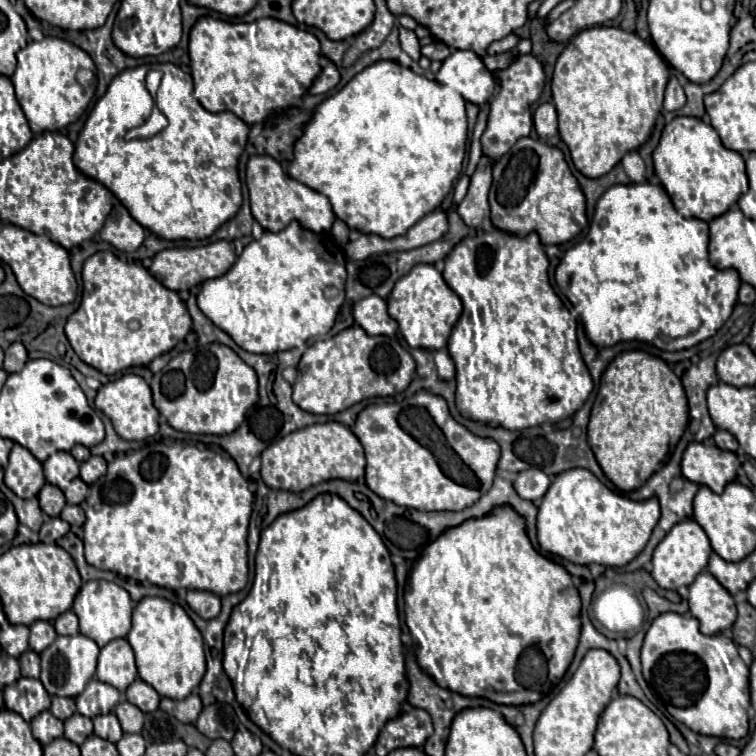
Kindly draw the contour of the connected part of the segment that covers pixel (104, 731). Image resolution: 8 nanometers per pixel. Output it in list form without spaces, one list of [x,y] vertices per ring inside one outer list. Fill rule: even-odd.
[[[108,713],[108,715],[98,715],[94,721],[94,733],[110,743],[118,743],[120,737],[124,735],[118,719],[114,713]]]

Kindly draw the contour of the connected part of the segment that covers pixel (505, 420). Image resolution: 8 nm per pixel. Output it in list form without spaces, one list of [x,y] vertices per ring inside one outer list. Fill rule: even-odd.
[[[492,229],[488,233],[478,233],[474,237],[466,237],[462,239],[452,253],[446,257],[446,267],[444,267],[444,279],[446,283],[458,293],[458,297],[462,299],[464,311],[458,319],[458,323],[452,329],[450,341],[448,341],[448,353],[456,365],[456,407],[458,411],[472,421],[480,421],[486,423],[490,427],[504,427],[510,431],[520,431],[520,429],[528,429],[528,427],[536,427],[542,423],[558,423],[564,421],[568,417],[572,417],[588,399],[590,391],[592,391],[592,377],[588,373],[588,367],[582,361],[582,355],[578,351],[578,341],[576,341],[576,319],[568,313],[568,309],[564,307],[562,299],[554,293],[550,279],[548,279],[548,257],[544,253],[544,247],[538,239],[536,233],[530,233],[526,237],[512,237],[508,233],[502,233],[498,229]]]

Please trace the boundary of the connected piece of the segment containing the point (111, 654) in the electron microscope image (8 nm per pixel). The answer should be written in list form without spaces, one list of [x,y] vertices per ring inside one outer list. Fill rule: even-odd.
[[[114,639],[112,643],[100,649],[96,677],[116,687],[120,693],[124,693],[138,677],[134,665],[134,651],[126,639]]]

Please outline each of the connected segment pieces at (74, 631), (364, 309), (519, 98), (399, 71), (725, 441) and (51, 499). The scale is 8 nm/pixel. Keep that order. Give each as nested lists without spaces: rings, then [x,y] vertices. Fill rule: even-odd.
[[[72,611],[62,613],[56,621],[54,621],[54,629],[58,635],[78,635],[78,619]]]
[[[378,295],[354,303],[354,321],[368,335],[394,335],[398,329],[396,321],[386,311],[386,303]]]
[[[518,55],[516,59],[510,61],[510,65],[502,71],[496,71],[494,77],[500,81],[500,89],[498,95],[494,95],[490,99],[490,113],[488,113],[488,123],[486,129],[480,137],[482,143],[482,153],[490,159],[490,161],[498,161],[504,153],[508,153],[512,149],[512,145],[520,139],[530,135],[532,131],[532,111],[530,105],[534,101],[538,101],[538,97],[542,95],[544,89],[544,67],[542,63],[534,57],[534,55]]]
[[[378,61],[370,67],[366,67],[362,73],[358,73],[352,81],[346,83],[344,89],[340,89],[336,95],[324,99],[316,111],[312,121],[306,125],[304,135],[296,141],[294,147],[294,159],[288,167],[288,175],[304,185],[308,185],[310,189],[322,193],[324,197],[328,197],[334,213],[338,219],[342,219],[350,229],[356,229],[364,235],[380,235],[384,239],[392,239],[398,235],[406,235],[406,231],[416,225],[426,213],[438,209],[444,201],[444,197],[452,191],[454,181],[460,175],[462,169],[462,161],[464,161],[464,153],[466,153],[466,137],[468,137],[468,129],[466,129],[466,109],[464,109],[466,101],[460,93],[448,91],[442,85],[438,85],[432,79],[426,79],[420,73],[414,73],[412,69],[404,69],[400,67],[396,61]]]
[[[718,429],[716,433],[714,433],[714,443],[720,447],[720,449],[726,449],[726,451],[736,451],[738,449],[738,443],[736,443],[736,439],[728,433],[728,431],[722,431],[722,429]]]
[[[48,483],[40,489],[38,501],[40,501],[40,509],[42,509],[46,515],[50,515],[50,517],[58,517],[60,511],[62,511],[62,507],[66,505],[64,493],[62,493],[58,487],[48,485]]]

